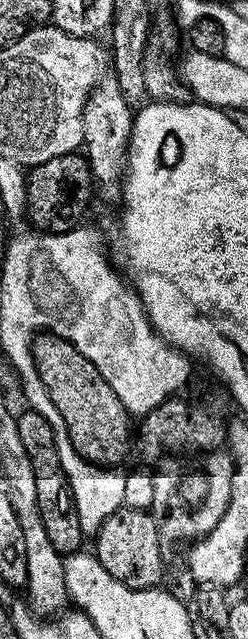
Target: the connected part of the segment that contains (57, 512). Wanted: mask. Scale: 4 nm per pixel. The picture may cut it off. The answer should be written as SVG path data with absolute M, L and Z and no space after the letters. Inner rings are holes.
M25 411L17 417L19 438L22 439L23 445L27 451L27 458L31 461L31 468L35 475L35 495L37 496L36 512L41 519L43 530L46 531L51 546L62 555L72 555L82 552L83 545L81 540L84 539L85 533L81 530L82 514L77 512L73 502L73 492L69 490L69 481L63 471L63 463L59 463L59 451L55 447L55 435L51 432L51 423L47 423L45 417L38 417L32 412Z

